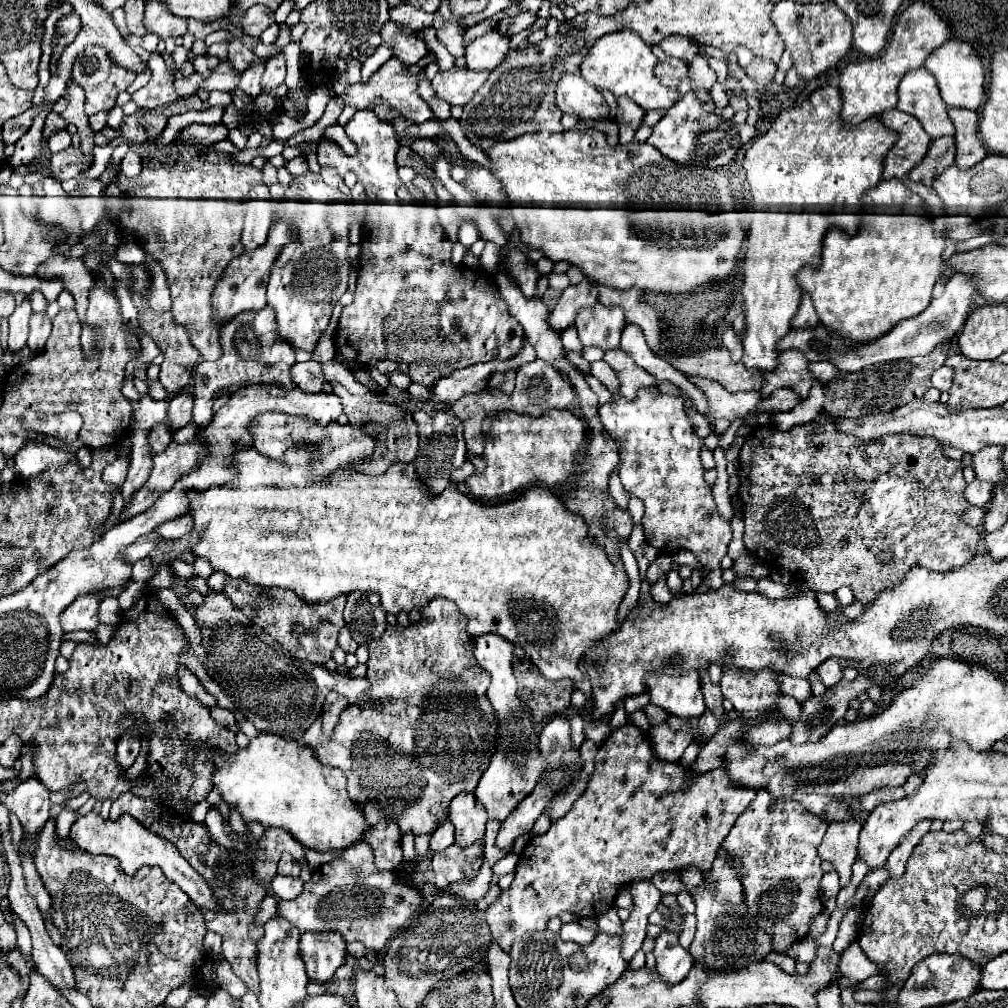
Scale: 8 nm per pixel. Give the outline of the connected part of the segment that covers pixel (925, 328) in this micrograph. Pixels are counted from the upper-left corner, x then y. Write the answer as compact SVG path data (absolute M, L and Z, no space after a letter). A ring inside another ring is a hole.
M954 273L950 277L950 281L946 283L944 293L938 299L932 299L932 303L928 305L928 309L924 313L920 313L918 317L900 321L890 333L886 333L884 337L880 337L878 341L864 345L864 347L856 347L850 349L846 355L840 357L832 357L828 359L832 365L836 365L840 371L860 371L862 367L874 365L878 361L892 361L892 359L906 359L906 357L914 357L914 355L922 355L922 353L930 353L936 345L944 343L946 339L954 337L960 333L968 311L972 307L972 295L976 295L976 287L970 283L970 277L962 275L962 273Z

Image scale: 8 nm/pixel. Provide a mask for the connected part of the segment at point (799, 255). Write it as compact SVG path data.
M752 211L752 223L748 231L748 251L744 259L744 305L746 305L746 331L744 331L744 355L746 367L758 371L770 371L778 365L778 341L790 331L790 319L798 311L802 289L798 287L796 273L804 265L818 267L822 259L822 239L828 229L838 227L844 233L858 231L856 213L780 213L780 211Z

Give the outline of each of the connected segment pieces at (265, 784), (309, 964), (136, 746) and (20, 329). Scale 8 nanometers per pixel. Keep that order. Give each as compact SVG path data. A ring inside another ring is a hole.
M260 733L258 737L250 739L246 749L240 749L234 755L222 755L218 749L210 749L208 755L216 761L214 787L230 805L238 807L246 823L258 821L264 827L282 827L306 849L320 853L344 853L348 847L364 841L364 833L370 829L370 825L366 823L362 807L348 797L346 775L340 769L322 765L310 747L272 733Z
M302 933L300 955L310 981L328 983L346 961L346 941L340 933Z
M131 730L117 742L116 760L122 769L127 770L135 762L140 753L140 737L132 735Z
M24 299L24 303L18 305L16 311L10 315L10 319L8 319L8 323L10 323L10 339L8 339L10 351L20 351L26 345L30 315L32 315L32 305L28 299Z

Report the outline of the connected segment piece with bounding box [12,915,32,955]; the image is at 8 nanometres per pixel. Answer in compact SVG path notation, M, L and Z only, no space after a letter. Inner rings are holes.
M12 915L12 921L14 921L14 929L16 929L16 935L18 935L18 947L22 951L22 955L30 955L30 931L26 929L24 921L18 917L18 915Z

